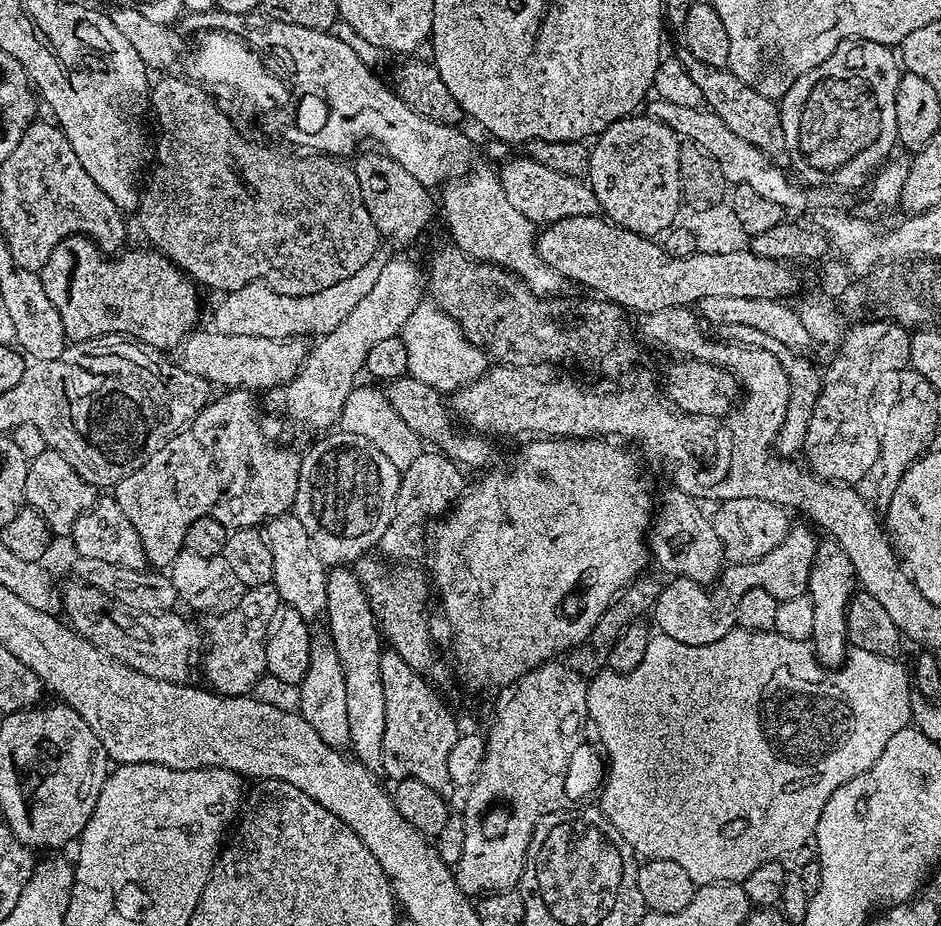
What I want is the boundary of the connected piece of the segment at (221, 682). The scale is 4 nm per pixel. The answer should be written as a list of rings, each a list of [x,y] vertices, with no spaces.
[[[263,584],[257,588],[249,588],[244,597],[229,612],[219,613],[212,624],[217,636],[212,640],[212,649],[207,649],[202,660],[202,669],[207,687],[222,696],[247,696],[252,687],[266,672],[266,650],[264,642],[268,638],[268,630],[276,613],[280,611],[282,601],[276,585]]]

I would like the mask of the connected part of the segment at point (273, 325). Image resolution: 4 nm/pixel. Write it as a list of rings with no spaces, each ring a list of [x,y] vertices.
[[[257,282],[242,286],[242,290],[227,293],[221,299],[224,301],[216,308],[215,327],[217,331],[226,335],[258,335],[260,338],[276,340],[291,340],[293,337],[309,338],[308,336],[319,338],[325,336],[330,330],[334,330],[338,326],[338,322],[342,322],[342,318],[346,318],[346,314],[350,314],[350,310],[354,310],[354,306],[358,306],[358,302],[362,302],[362,298],[366,298],[364,284],[338,282],[334,286],[326,286],[326,290],[322,290],[318,294],[283,296],[268,285]]]

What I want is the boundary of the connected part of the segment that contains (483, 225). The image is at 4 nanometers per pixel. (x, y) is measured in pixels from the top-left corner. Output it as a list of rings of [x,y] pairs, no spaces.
[[[476,175],[449,183],[439,193],[438,204],[444,207],[444,220],[452,235],[451,243],[465,256],[495,264],[497,268],[519,278],[535,295],[541,298],[555,297],[559,293],[556,291],[565,287],[566,281],[546,262],[542,262],[536,253],[537,225],[528,220],[526,214],[514,210],[510,198],[506,198],[504,188],[500,185],[499,175]]]

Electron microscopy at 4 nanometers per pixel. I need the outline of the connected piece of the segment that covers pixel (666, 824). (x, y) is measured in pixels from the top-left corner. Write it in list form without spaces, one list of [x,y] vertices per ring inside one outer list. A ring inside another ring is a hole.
[[[739,626],[734,627],[732,631],[726,633],[718,641],[704,646],[683,645],[682,642],[678,642],[674,638],[663,634],[653,635],[649,639],[645,653],[642,655],[642,660],[638,663],[636,669],[623,674],[605,670],[599,676],[591,677],[588,680],[588,720],[591,727],[592,724],[596,727],[596,736],[600,739],[600,744],[604,747],[605,754],[608,755],[608,781],[605,782],[604,793],[600,796],[599,811],[603,812],[605,818],[612,823],[614,830],[618,830],[618,834],[622,834],[622,838],[626,838],[626,842],[631,846],[637,857],[644,860],[678,862],[678,866],[682,866],[682,870],[686,870],[686,874],[690,874],[690,878],[697,886],[702,884],[723,884],[725,882],[743,882],[751,872],[758,870],[758,866],[762,866],[762,862],[780,860],[784,858],[787,852],[798,851],[807,840],[809,843],[816,835],[818,818],[822,814],[830,794],[834,794],[834,790],[838,790],[838,786],[842,786],[850,778],[858,778],[858,774],[870,770],[870,766],[874,766],[874,762],[878,762],[878,754],[882,754],[882,750],[886,750],[886,742],[890,742],[890,738],[894,738],[894,734],[898,734],[898,730],[902,730],[909,723],[910,694],[908,694],[908,688],[910,690],[910,676],[908,672],[907,674],[904,673],[902,665],[896,663],[895,659],[876,657],[874,654],[870,654],[869,651],[852,648],[841,667],[835,670],[825,670],[816,661],[816,653],[812,651],[812,645],[809,641],[791,641],[790,638],[786,638],[775,631],[747,632],[747,630]]]

